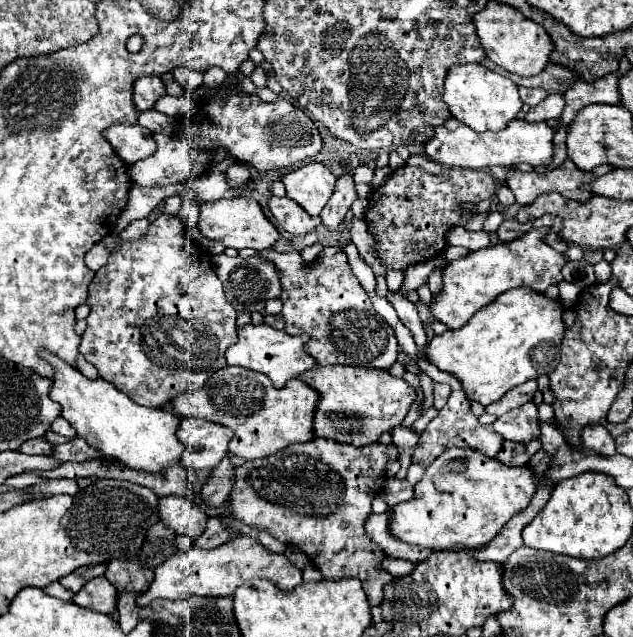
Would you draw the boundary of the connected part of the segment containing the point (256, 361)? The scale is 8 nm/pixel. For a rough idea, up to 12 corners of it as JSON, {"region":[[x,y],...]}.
{"region":[[266,323],[238,327],[226,363],[264,373],[282,389],[316,367],[292,337]]}

